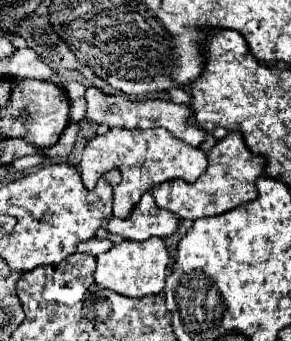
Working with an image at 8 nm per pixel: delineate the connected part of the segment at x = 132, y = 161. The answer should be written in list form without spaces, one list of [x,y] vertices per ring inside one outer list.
[[[111,128],[107,134],[97,136],[95,140],[87,142],[79,170],[81,180],[87,190],[93,190],[97,180],[107,170],[121,172],[121,184],[115,186],[115,202],[113,202],[113,216],[129,218],[131,208],[137,206],[141,196],[151,188],[169,182],[169,180],[185,180],[195,182],[203,170],[207,168],[207,156],[201,148],[193,148],[183,140],[177,140],[171,132],[163,128],[149,128],[149,130],[127,130],[127,128]]]

